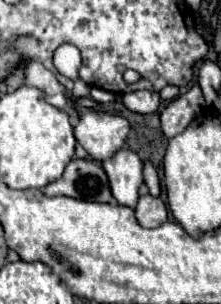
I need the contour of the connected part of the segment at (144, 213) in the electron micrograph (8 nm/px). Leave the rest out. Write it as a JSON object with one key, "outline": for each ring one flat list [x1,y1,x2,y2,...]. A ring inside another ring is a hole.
{"outline":[[150,194,140,196,134,212,136,212,136,220,142,228,156,228,168,220,168,212,166,212,164,202,160,198,150,196]]}

